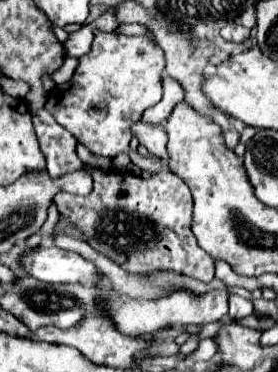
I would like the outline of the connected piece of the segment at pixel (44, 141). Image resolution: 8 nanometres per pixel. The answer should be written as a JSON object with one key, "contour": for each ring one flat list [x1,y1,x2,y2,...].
{"contour":[[46,109,35,112,32,122,40,139,40,147,46,153,48,161,46,171,52,179,60,179,60,175,78,171,82,167,82,161,74,153,76,145,74,135,68,133,64,127,60,127]]}

